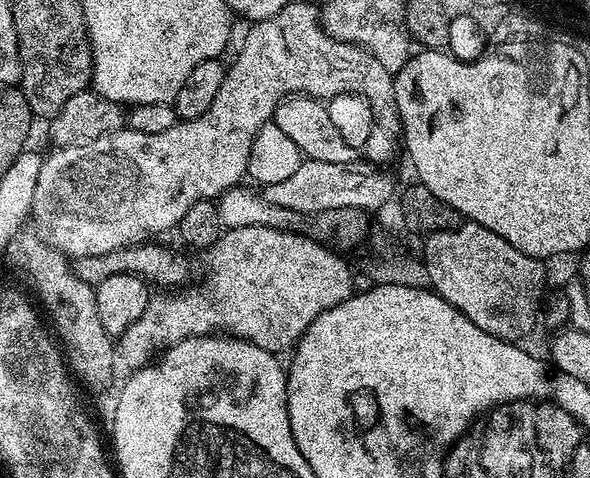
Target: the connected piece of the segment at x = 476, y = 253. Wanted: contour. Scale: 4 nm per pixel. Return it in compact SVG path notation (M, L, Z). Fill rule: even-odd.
M465 220L458 228L450 231L427 234L423 241L422 260L432 292L462 311L462 315L466 315L466 319L470 319L474 327L482 327L482 331L503 341L523 342L523 337L536 325L536 312L539 311L540 300L544 297L545 262L541 258L518 251L518 247L510 247L510 243L502 239L502 235L494 235L494 231L470 220Z

